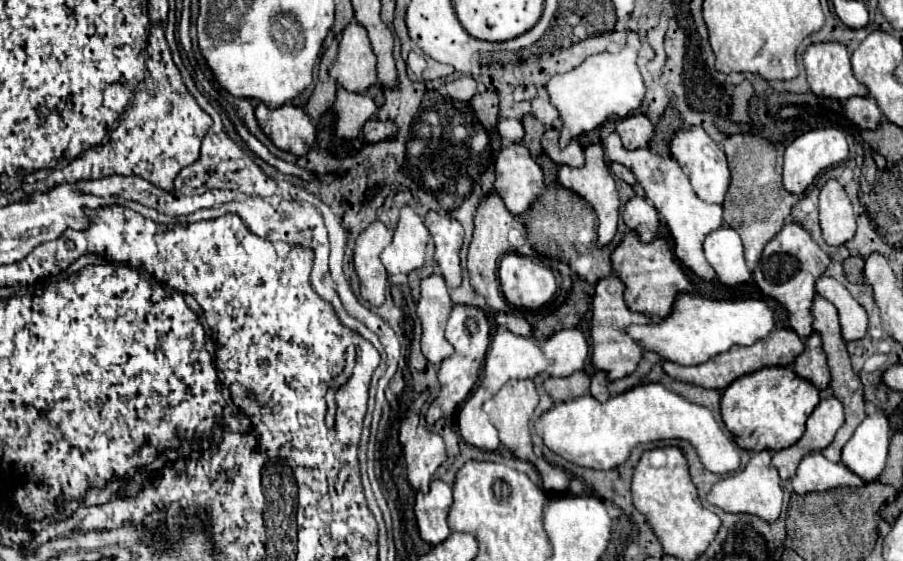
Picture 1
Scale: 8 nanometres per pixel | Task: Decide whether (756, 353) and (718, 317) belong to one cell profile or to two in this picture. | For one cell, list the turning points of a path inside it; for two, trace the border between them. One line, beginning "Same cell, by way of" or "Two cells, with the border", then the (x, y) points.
Two cells, with the border (690, 366), (707, 362), (713, 356), (722, 354), (736, 345), (751, 346), (757, 340), (766, 338), (776, 328)

